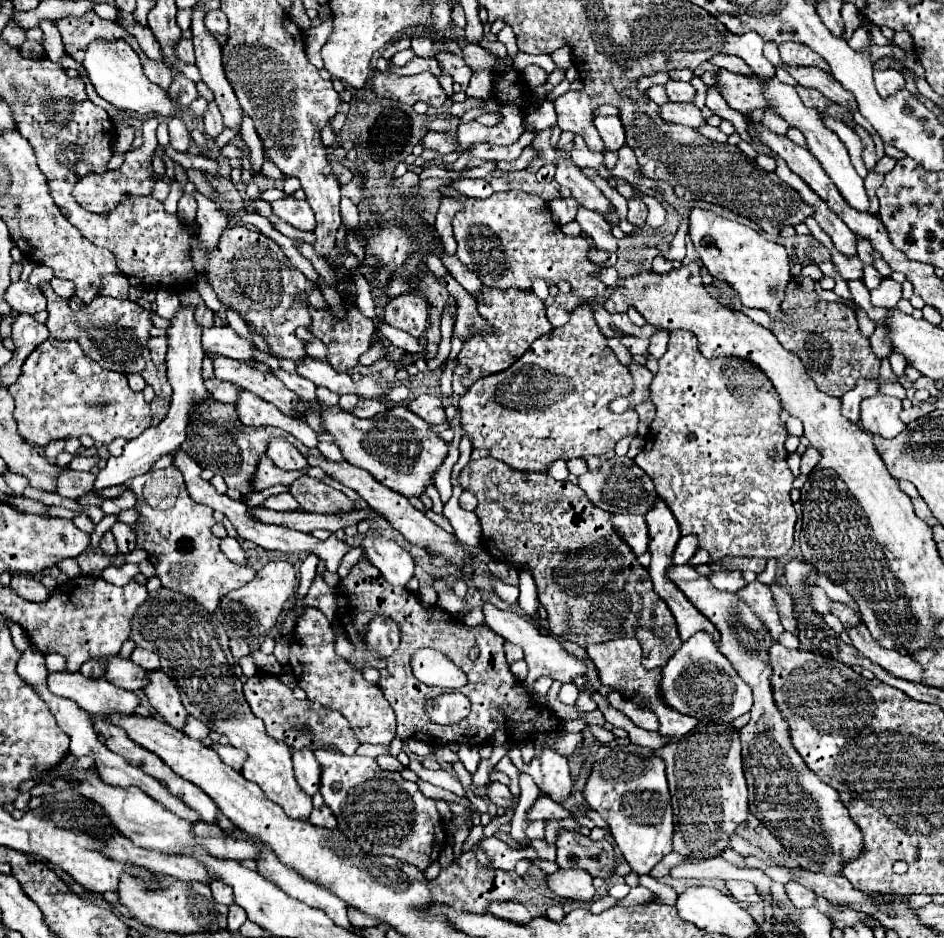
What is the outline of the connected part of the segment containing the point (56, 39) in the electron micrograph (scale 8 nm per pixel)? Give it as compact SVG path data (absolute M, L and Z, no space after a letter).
M40 23L40 29L44 31L46 35L46 41L44 41L44 47L46 47L46 55L50 61L54 61L56 65L60 65L60 59L64 57L64 43L62 43L62 37L60 37L60 31L56 29L54 23Z

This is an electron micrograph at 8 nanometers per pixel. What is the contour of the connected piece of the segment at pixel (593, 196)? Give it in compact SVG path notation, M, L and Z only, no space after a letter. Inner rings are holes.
M560 157L558 165L556 165L556 181L558 181L558 185L568 187L568 189L572 191L572 197L574 197L580 205L584 205L584 207L588 207L588 209L604 215L610 223L618 223L616 213L614 213L614 211L608 211L608 209L610 209L610 201L608 201L608 199L604 197L604 193L594 185L594 181L590 181L590 179L584 175L584 171L582 171L578 165L572 163L570 157Z

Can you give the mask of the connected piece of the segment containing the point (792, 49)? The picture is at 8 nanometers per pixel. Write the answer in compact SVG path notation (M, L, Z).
M788 41L788 43L780 43L778 49L780 49L782 61L788 63L788 65L816 65L824 71L830 71L828 63L824 59L820 59L818 53L812 53L812 49L802 45L802 43Z

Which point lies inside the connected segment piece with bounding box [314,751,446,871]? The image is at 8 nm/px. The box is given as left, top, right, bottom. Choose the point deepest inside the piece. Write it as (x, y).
(386, 815)

